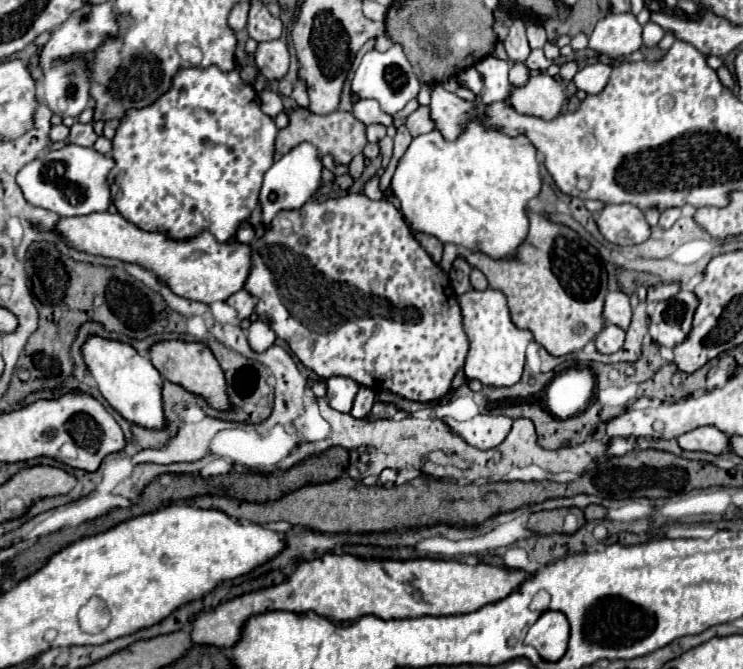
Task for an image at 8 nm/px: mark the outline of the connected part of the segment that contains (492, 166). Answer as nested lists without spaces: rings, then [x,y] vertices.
[[[471,122],[465,132],[449,142],[437,130],[417,136],[405,156],[399,160],[395,176],[391,180],[391,190],[401,202],[403,216],[419,232],[431,234],[443,244],[451,242],[457,248],[483,252],[493,260],[515,258],[517,248],[527,238],[529,230],[529,200],[541,192],[541,172],[537,162],[537,150],[525,136],[513,140],[497,130],[487,130],[481,122]]]

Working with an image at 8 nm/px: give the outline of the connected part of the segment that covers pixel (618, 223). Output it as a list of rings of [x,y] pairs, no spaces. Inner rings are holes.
[[[607,204],[597,216],[597,226],[607,242],[619,246],[641,244],[651,236],[645,214],[633,204]]]

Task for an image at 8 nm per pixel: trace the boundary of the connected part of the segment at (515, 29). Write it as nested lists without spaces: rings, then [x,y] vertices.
[[[513,22],[511,30],[509,30],[509,36],[505,38],[505,50],[507,50],[507,58],[511,62],[523,62],[527,60],[531,48],[527,44],[527,38],[525,38],[525,24],[523,22]]]

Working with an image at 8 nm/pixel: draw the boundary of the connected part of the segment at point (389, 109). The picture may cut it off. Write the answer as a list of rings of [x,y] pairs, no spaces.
[[[393,44],[389,50],[379,52],[379,50],[371,50],[363,56],[353,84],[351,84],[353,92],[363,98],[363,100],[377,100],[381,110],[395,116],[397,112],[401,112],[405,108],[405,104],[413,98],[417,98],[419,90],[421,90],[421,82],[413,72],[411,62],[407,60],[407,56],[403,54],[403,48],[399,44]]]

